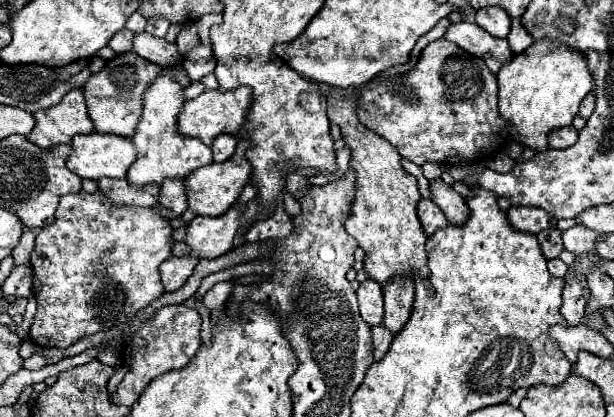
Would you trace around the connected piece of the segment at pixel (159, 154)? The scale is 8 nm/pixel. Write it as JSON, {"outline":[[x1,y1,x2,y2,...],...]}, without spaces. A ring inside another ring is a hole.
{"outline":[[164,70,144,92,144,112,132,138,138,150,138,160,130,166,126,176,132,186,148,186,148,184,162,186,162,182,168,178,184,180,194,170,212,162,212,150,208,146,204,146,198,138,184,138,182,134,176,132,178,112,182,110,184,104,182,98,184,86,180,86,170,74,172,70]]}

